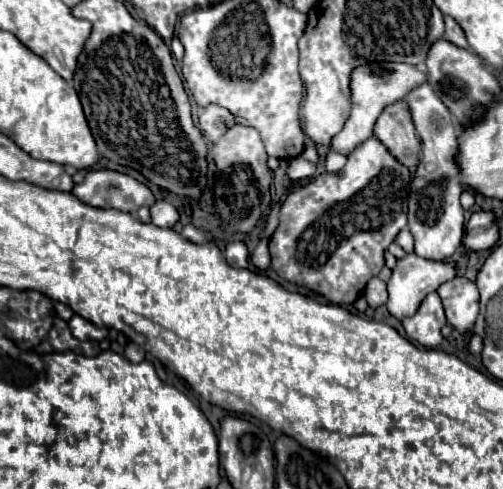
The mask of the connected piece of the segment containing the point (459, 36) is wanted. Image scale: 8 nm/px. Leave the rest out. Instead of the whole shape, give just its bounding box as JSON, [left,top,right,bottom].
[443,16,467,48]

